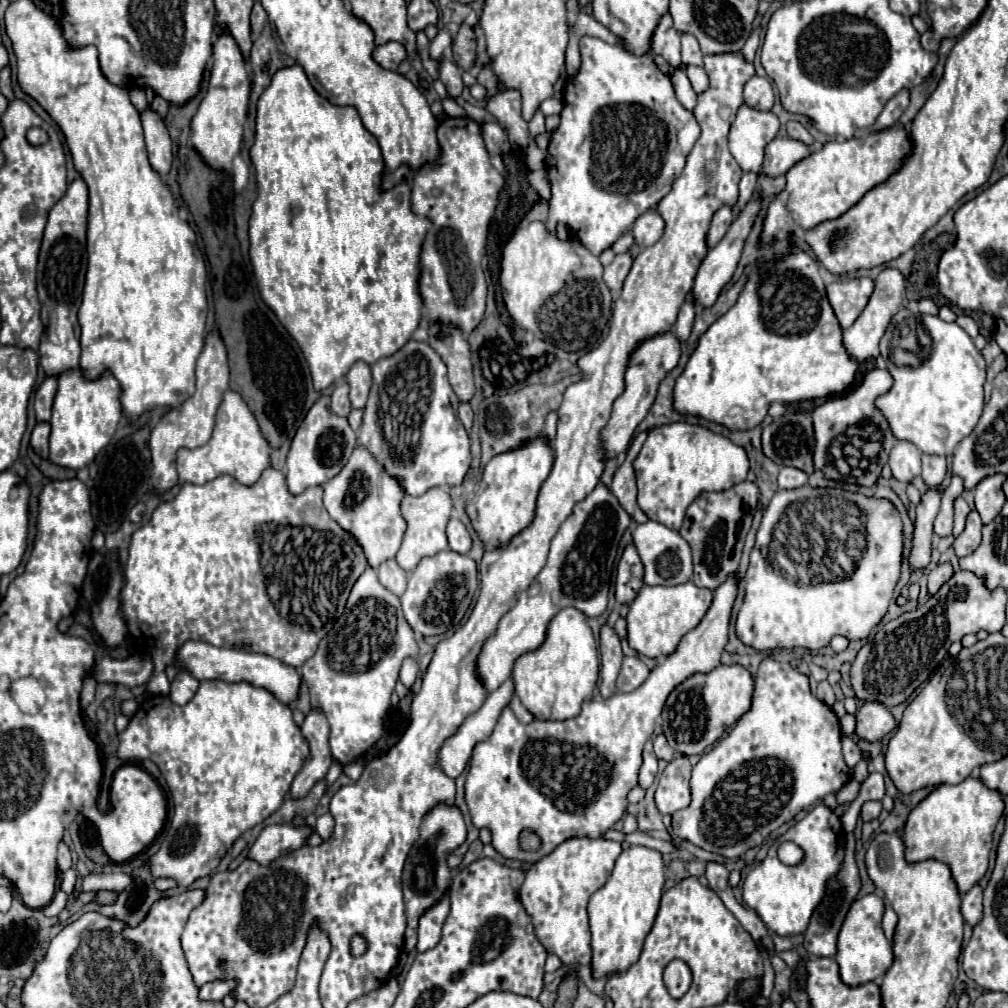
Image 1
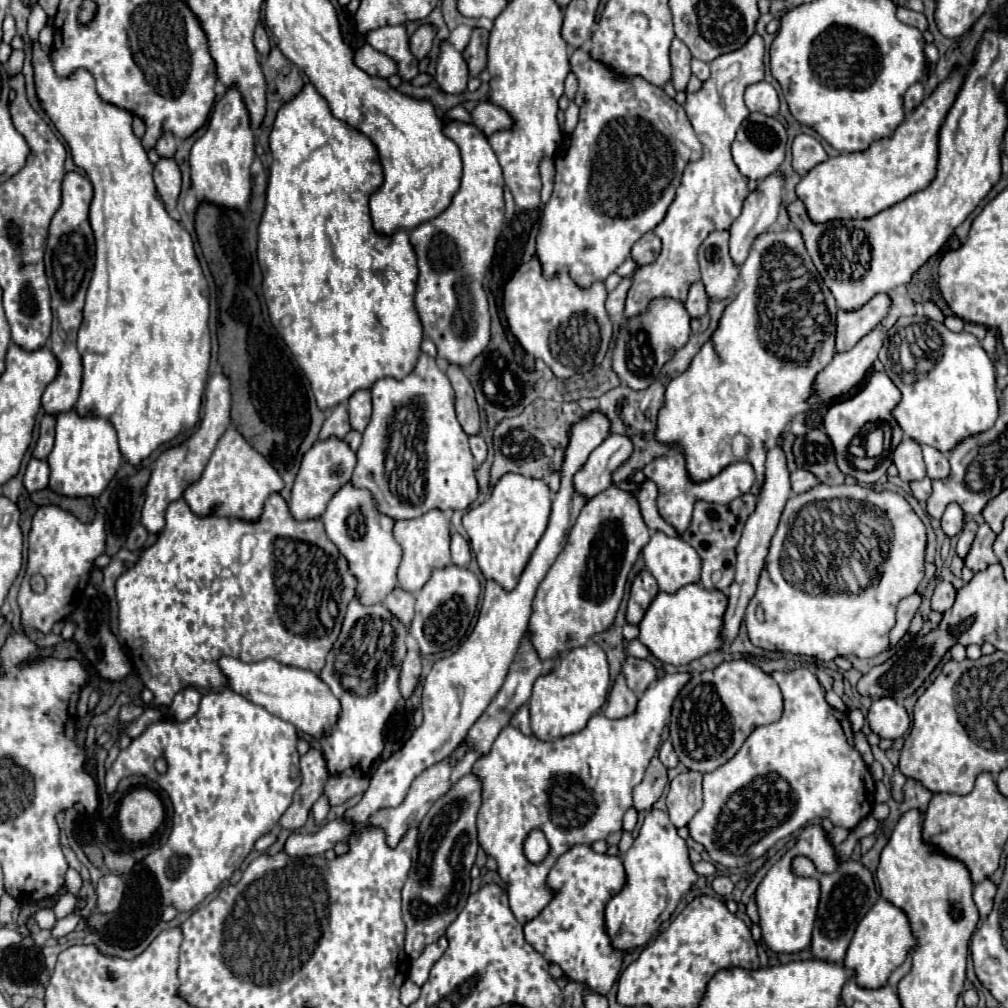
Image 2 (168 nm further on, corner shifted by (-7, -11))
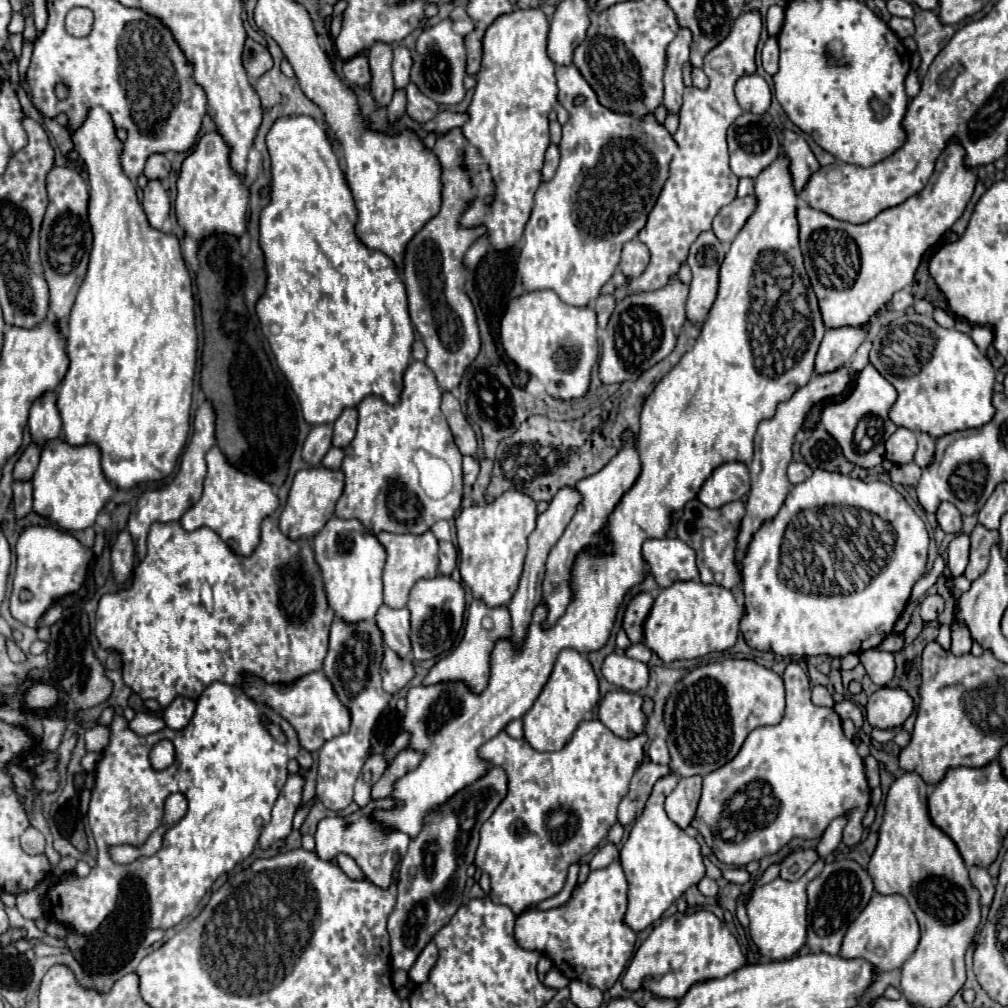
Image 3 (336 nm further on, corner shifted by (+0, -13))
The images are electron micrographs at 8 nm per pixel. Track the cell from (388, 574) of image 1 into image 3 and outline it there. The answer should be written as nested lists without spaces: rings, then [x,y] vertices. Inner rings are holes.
[[[382,604],[376,614],[376,624],[384,634],[386,646],[400,656],[410,656],[410,612],[406,608],[390,608]]]

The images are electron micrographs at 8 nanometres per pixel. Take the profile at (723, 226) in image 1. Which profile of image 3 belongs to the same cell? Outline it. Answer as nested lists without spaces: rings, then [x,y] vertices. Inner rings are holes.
[[[702,232],[690,246],[688,266],[692,268],[692,284],[686,302],[688,320],[704,322],[708,316],[718,294],[718,276],[724,256],[726,248],[712,232]]]

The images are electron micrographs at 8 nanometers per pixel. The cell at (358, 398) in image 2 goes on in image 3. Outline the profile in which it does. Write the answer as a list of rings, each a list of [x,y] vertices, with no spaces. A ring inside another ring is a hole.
[[[346,408],[334,422],[334,440],[332,440],[334,446],[346,448],[356,434],[356,426],[358,426],[358,410]]]

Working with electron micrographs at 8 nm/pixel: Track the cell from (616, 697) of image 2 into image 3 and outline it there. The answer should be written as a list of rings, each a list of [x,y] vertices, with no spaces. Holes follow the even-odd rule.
[[[608,692],[598,706],[600,722],[620,738],[636,736],[644,730],[642,696],[634,692]]]

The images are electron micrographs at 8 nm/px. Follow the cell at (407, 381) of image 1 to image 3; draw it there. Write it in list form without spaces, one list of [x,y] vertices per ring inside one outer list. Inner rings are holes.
[[[414,360],[404,372],[404,388],[396,404],[388,404],[380,396],[366,396],[358,404],[358,432],[346,448],[340,468],[346,480],[344,492],[336,502],[334,514],[338,518],[358,518],[372,534],[382,530],[422,534],[438,520],[450,520],[458,512],[464,492],[462,454],[456,450],[448,422],[444,422],[444,414],[440,412],[440,396],[442,390],[432,370],[424,362]],[[420,470],[438,476],[438,484],[452,484],[454,474],[454,488],[442,500],[426,496],[420,488]]]

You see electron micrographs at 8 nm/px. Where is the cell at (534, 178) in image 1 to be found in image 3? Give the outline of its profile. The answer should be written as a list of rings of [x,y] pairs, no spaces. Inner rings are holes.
[[[516,8],[510,14],[498,16],[486,30],[482,46],[482,68],[476,74],[476,90],[472,104],[468,106],[470,120],[462,126],[464,136],[470,144],[474,144],[482,158],[488,162],[490,172],[496,182],[496,198],[490,206],[484,206],[480,202],[472,202],[472,206],[464,212],[460,224],[462,226],[478,226],[484,224],[490,234],[490,242],[496,250],[504,250],[510,246],[516,246],[522,238],[524,226],[530,218],[532,206],[534,206],[534,194],[542,180],[542,162],[544,152],[550,144],[548,138],[548,112],[552,110],[556,102],[556,76],[554,76],[554,62],[550,60],[546,52],[548,44],[548,18],[540,8]]]

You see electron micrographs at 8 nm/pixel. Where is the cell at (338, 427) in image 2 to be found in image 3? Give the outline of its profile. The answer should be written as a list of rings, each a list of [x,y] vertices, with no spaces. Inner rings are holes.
[[[318,424],[310,430],[310,434],[304,442],[302,458],[308,466],[318,466],[330,448],[332,448],[332,426]]]

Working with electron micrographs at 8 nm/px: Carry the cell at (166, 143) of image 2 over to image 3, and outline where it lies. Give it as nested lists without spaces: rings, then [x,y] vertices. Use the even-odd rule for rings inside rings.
[[[152,154],[146,162],[146,168],[144,168],[144,174],[148,180],[164,180],[170,172],[170,160],[164,156],[164,154]]]

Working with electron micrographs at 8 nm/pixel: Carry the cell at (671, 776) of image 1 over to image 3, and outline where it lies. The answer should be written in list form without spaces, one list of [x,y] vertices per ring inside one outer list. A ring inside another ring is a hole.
[[[700,776],[680,778],[676,788],[666,796],[666,814],[676,826],[686,828],[694,818],[700,800],[700,788],[702,788]]]

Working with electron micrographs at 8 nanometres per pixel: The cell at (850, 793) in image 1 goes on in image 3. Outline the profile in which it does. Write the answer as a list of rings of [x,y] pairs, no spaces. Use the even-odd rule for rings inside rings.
[[[836,818],[836,820],[826,828],[826,832],[822,834],[822,838],[820,838],[820,842],[818,842],[818,848],[816,848],[816,852],[820,854],[820,858],[826,858],[830,852],[836,850],[836,846],[838,846],[840,840],[842,840],[842,828],[844,828],[844,824],[846,824],[844,818]]]

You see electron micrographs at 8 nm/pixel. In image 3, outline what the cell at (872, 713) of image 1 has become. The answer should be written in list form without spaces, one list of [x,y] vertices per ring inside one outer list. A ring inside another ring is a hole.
[[[880,688],[876,690],[866,704],[866,720],[872,728],[890,730],[898,728],[912,714],[912,698],[904,690]]]

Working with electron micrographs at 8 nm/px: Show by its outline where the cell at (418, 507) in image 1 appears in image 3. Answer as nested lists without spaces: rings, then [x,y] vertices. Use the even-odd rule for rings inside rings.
[[[432,530],[416,536],[416,534],[390,534],[390,532],[380,532],[376,536],[380,540],[380,544],[386,548],[388,558],[386,558],[386,566],[384,566],[384,604],[392,606],[392,608],[404,608],[408,604],[408,594],[412,590],[412,586],[420,580],[420,578],[434,578],[438,574],[438,540],[432,534]]]

